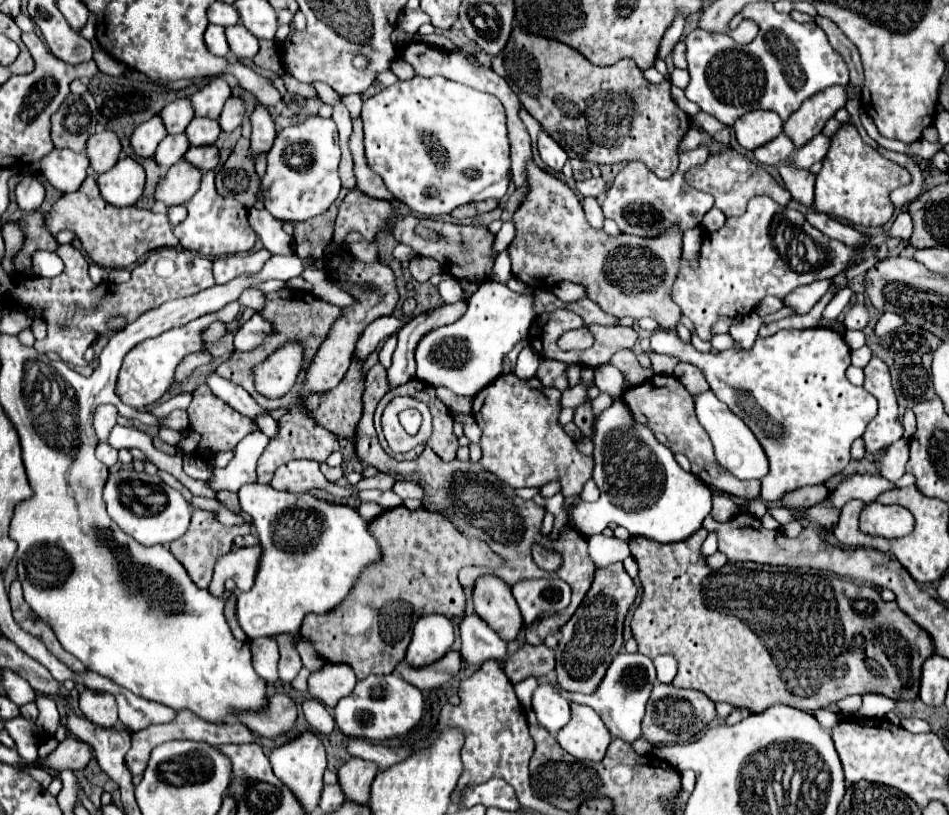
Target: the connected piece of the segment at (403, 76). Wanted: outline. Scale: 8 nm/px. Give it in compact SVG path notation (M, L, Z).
M401 59L395 60L390 69L400 80L408 80L416 75L412 66Z

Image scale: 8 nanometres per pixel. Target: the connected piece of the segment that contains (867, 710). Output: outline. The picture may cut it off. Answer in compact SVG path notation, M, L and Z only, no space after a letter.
M866 693L862 695L862 709L858 710L857 715L859 718L882 719L896 707L898 707L896 699L890 699L880 693Z

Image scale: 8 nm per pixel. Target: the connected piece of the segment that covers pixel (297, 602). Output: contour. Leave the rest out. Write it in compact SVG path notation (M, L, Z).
M260 483L242 485L238 501L240 509L252 515L264 549L254 587L240 593L236 601L238 623L248 639L298 631L306 613L334 609L350 593L362 567L378 561L376 539L348 505L332 505L310 493L294 495Z

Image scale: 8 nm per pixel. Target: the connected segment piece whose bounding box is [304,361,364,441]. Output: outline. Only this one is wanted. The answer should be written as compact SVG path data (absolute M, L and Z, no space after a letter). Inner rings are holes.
M352 361L348 375L338 387L324 395L304 397L304 405L310 415L334 435L342 435L354 441L354 427L362 417L362 387L364 379L360 375L360 365Z

